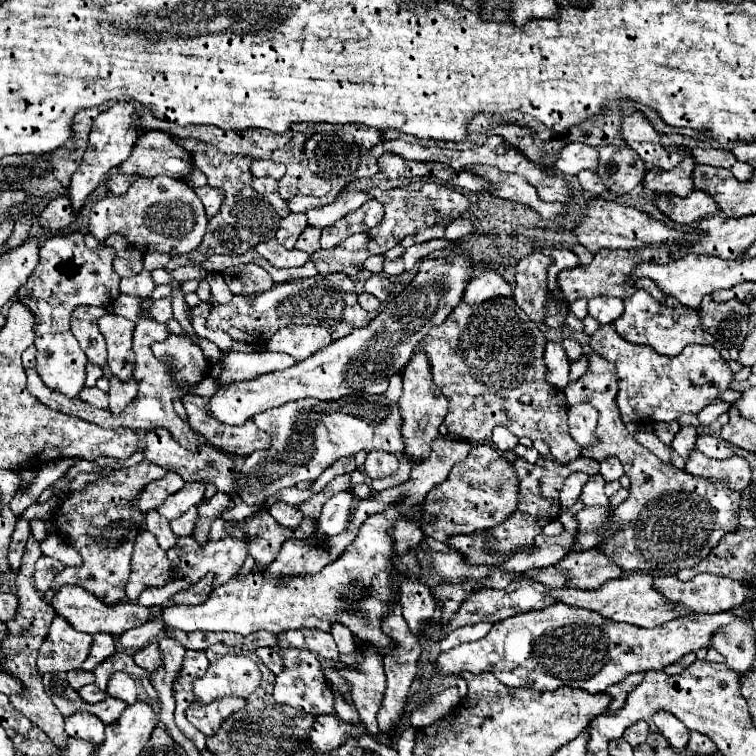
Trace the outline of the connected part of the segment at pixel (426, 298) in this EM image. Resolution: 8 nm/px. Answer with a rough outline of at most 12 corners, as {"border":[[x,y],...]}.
{"border":[[465,255],[425,259],[367,327],[285,371],[221,385],[243,425],[305,397],[385,393],[461,303]]}

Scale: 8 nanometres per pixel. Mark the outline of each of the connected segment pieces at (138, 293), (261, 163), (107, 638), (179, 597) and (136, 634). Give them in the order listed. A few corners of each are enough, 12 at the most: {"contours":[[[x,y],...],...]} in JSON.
{"contours":[[[149,271],[121,279],[121,293],[151,297],[155,283]],[[257,159],[251,165],[254,177],[270,176],[279,180],[284,165],[269,159]],[[95,633],[91,657],[83,669],[93,671],[115,653],[113,637]],[[211,573],[183,593],[175,605],[201,605],[211,595]],[[151,607],[151,621],[119,635],[125,649],[141,649],[163,631],[161,609]]]}

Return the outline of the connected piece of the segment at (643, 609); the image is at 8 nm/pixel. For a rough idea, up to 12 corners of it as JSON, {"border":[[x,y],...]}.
{"border":[[647,573],[551,597],[645,629],[677,617]]}

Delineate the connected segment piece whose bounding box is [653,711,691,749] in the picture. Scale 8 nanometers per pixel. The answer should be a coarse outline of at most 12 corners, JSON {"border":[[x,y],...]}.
{"border":[[665,711],[653,723],[675,749],[687,747],[691,731]]}

